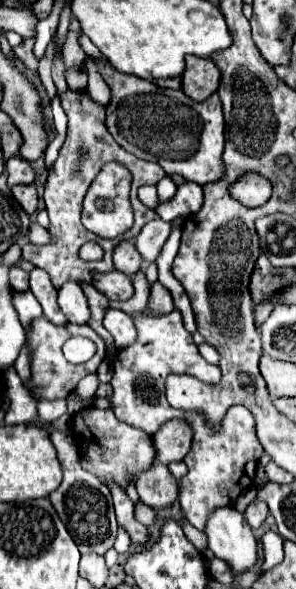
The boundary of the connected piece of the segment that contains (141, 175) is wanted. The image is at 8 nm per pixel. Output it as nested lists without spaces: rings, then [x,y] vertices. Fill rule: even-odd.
[[[68,90],[66,94],[60,96],[62,100],[62,108],[68,116],[68,134],[66,134],[66,142],[62,144],[60,148],[60,156],[54,164],[54,168],[48,172],[48,180],[46,180],[46,190],[44,190],[44,202],[46,202],[46,210],[48,210],[48,216],[50,216],[50,232],[54,236],[54,242],[48,244],[48,246],[36,246],[36,244],[28,244],[22,248],[22,258],[32,262],[34,266],[46,270],[52,278],[52,284],[56,288],[60,288],[64,282],[68,280],[74,280],[74,282],[86,282],[90,284],[92,276],[90,272],[92,270],[98,270],[98,272],[106,272],[106,270],[114,270],[112,266],[112,250],[114,250],[114,244],[120,242],[120,238],[124,240],[132,240],[138,230],[142,228],[142,224],[150,222],[156,214],[140,202],[140,198],[136,196],[136,190],[138,186],[142,184],[156,184],[160,178],[164,178],[166,174],[162,172],[162,168],[154,162],[148,162],[148,160],[140,160],[136,158],[134,154],[122,150],[114,138],[110,136],[110,132],[106,130],[104,126],[104,108],[98,106],[96,102],[90,100],[90,96],[86,94],[86,90],[82,92],[72,92]],[[106,162],[122,162],[126,164],[126,168],[130,170],[132,174],[132,190],[130,190],[130,202],[132,202],[132,208],[134,208],[134,226],[122,234],[120,238],[112,238],[112,240],[106,240],[106,238],[98,238],[94,236],[94,232],[82,228],[82,222],[80,222],[80,214],[82,214],[82,200],[92,184],[92,178],[98,176],[98,172],[102,170],[102,166]],[[86,242],[98,242],[104,250],[104,258],[102,260],[96,260],[96,262],[86,262],[78,256],[78,250],[82,244]]]

